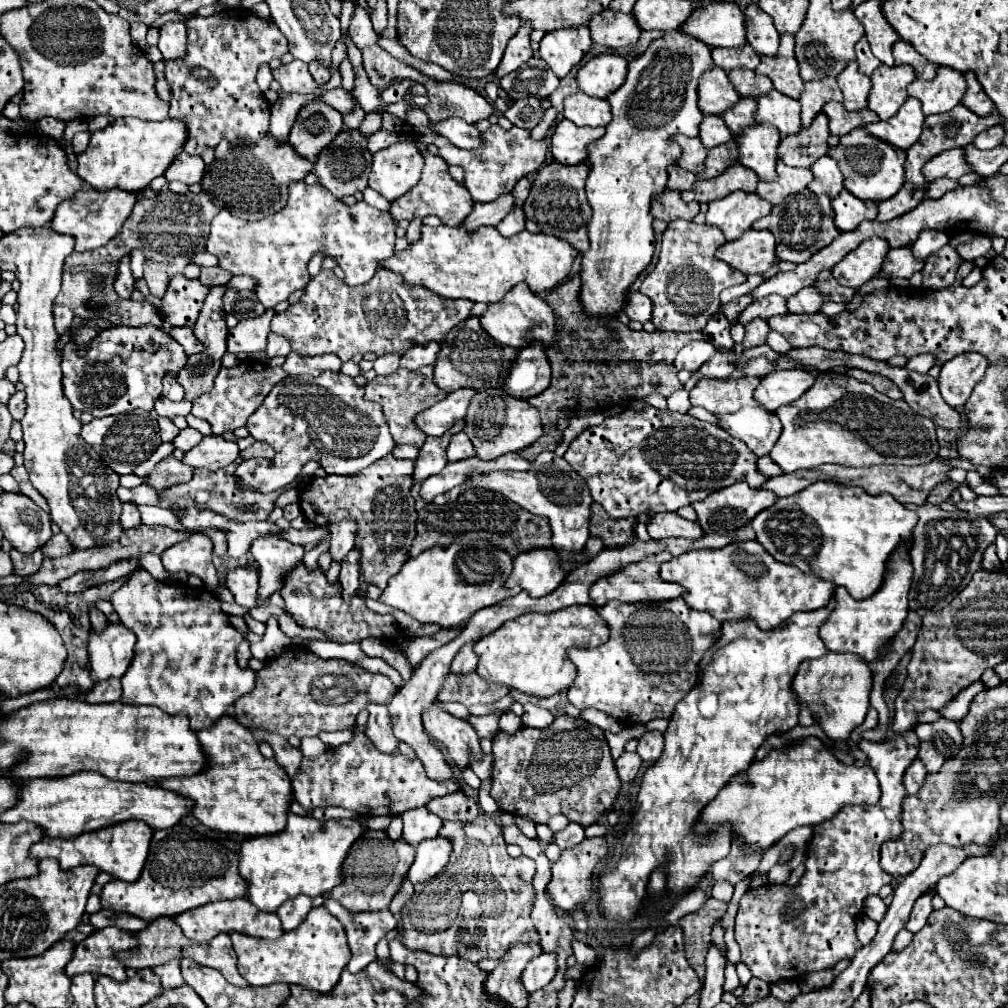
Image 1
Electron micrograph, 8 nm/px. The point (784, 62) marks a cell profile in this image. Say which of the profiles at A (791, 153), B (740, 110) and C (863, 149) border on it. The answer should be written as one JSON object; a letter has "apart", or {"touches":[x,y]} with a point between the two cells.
{"A":"apart","B":"apart","C":"apart"}

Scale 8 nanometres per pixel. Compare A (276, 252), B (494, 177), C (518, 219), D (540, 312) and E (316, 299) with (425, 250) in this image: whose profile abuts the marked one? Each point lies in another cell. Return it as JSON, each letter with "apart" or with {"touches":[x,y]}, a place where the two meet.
{"A":{"touches":[385,259]},"B":"apart","C":{"touches":[505,235]},"D":{"touches":[512,287]},"E":{"touches":[424,287]}}

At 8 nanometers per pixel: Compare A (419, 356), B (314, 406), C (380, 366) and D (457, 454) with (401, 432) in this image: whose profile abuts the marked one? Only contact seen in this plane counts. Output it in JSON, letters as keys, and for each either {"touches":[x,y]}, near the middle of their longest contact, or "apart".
{"A":{"touches":[418,368]},"B":{"touches":[383,415]},"C":{"touches":[390,374]},"D":"apart"}

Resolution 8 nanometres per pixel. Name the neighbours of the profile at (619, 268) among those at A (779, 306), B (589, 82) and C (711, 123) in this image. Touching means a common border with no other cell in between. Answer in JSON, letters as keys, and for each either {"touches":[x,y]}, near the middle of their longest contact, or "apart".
{"A":"apart","B":{"touches":[622,82]},"C":{"touches":[699,125]}}

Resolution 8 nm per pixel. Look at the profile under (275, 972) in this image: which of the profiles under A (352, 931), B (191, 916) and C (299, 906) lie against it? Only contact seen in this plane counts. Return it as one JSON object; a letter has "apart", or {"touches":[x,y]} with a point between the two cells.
{"A":{"touches":[344,931]},"B":{"touches":[256,937]},"C":{"touches":[300,922]}}

